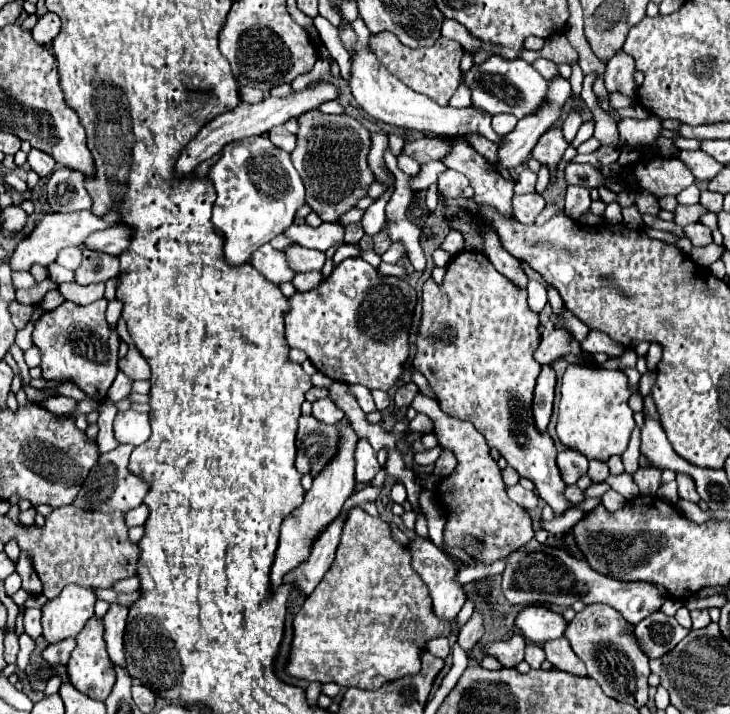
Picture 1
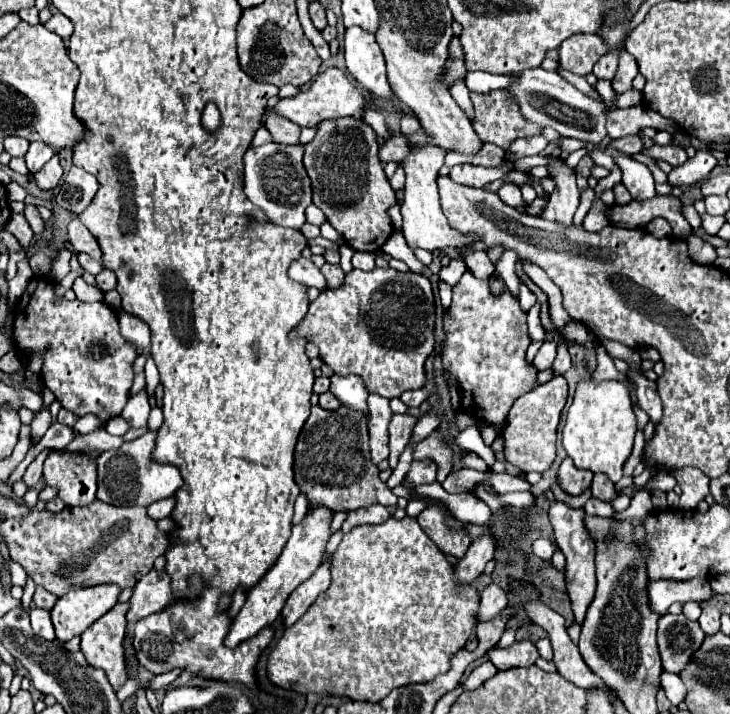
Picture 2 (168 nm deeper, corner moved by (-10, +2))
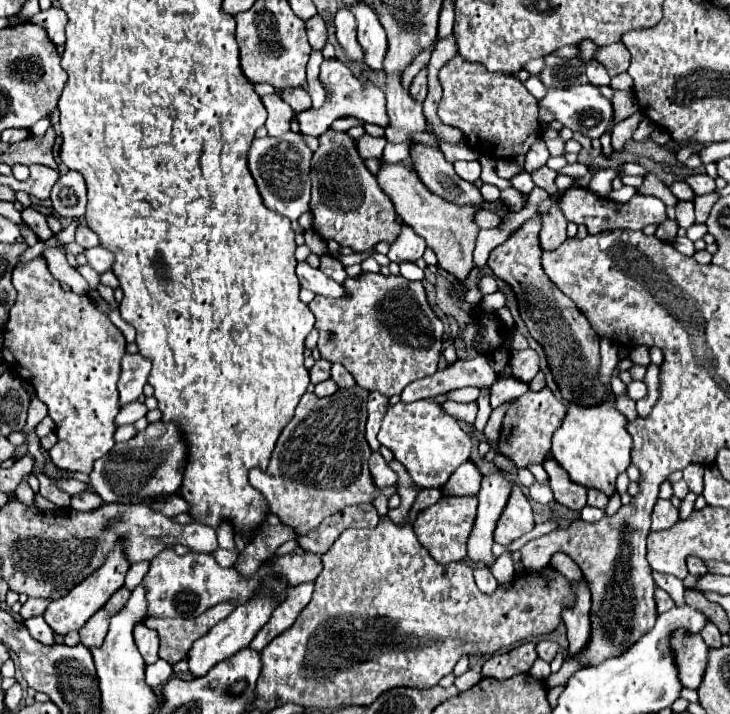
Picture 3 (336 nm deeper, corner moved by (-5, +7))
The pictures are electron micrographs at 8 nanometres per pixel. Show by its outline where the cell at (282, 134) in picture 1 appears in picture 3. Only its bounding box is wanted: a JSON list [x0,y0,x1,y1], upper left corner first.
[261,94,293,136]

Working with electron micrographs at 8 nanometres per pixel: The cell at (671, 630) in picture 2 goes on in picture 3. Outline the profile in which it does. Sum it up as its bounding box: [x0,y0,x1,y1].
[673,634,707,690]

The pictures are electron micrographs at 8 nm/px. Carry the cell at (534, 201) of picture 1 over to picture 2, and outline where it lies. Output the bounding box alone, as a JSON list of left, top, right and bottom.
[498,183,530,209]

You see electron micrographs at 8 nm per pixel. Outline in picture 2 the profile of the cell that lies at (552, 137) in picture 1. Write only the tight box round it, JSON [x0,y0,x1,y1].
[542,157,580,225]

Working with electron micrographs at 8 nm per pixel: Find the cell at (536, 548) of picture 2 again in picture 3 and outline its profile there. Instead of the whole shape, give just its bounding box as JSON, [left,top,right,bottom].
[550,552,583,581]

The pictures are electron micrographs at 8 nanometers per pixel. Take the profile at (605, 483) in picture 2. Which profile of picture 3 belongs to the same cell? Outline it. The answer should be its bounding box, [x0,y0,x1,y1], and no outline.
[587,490,609,510]

